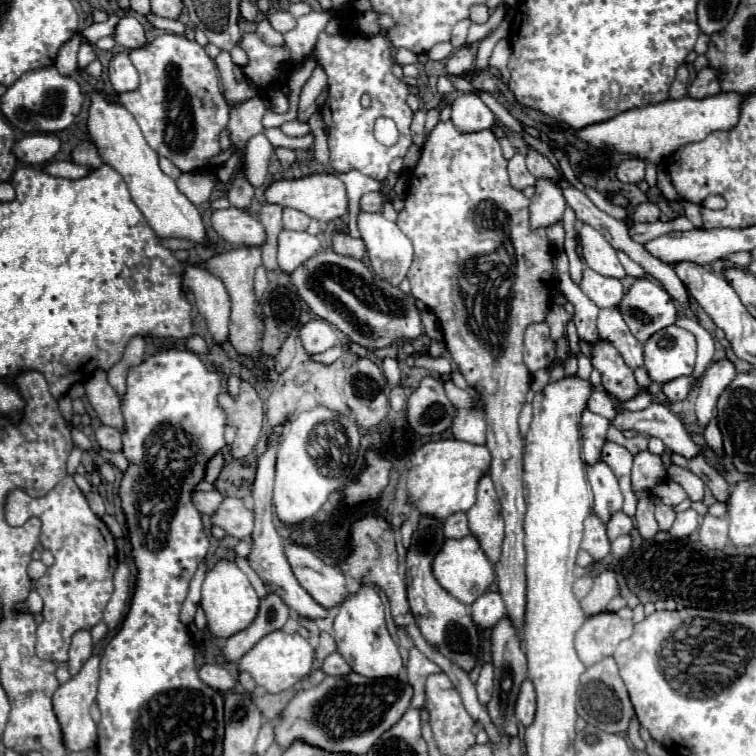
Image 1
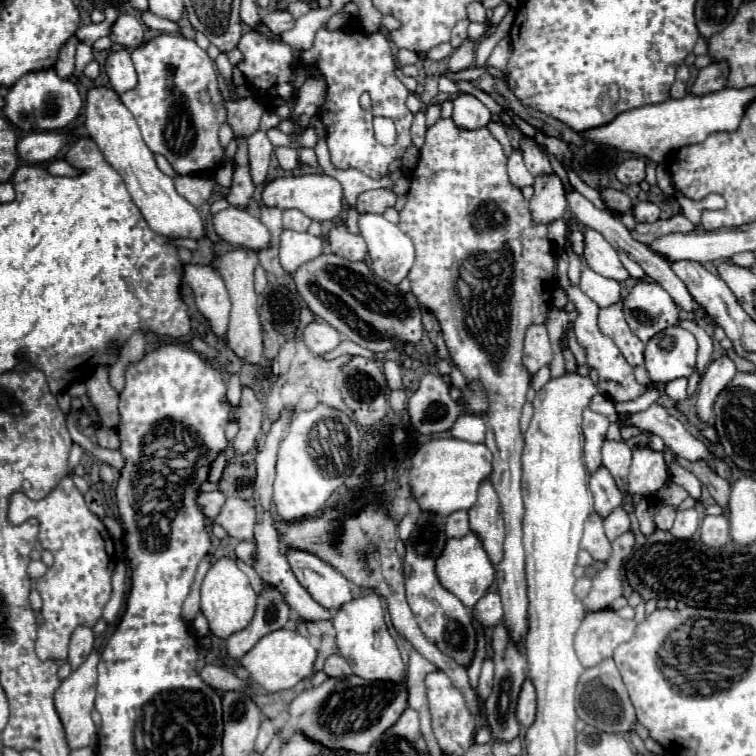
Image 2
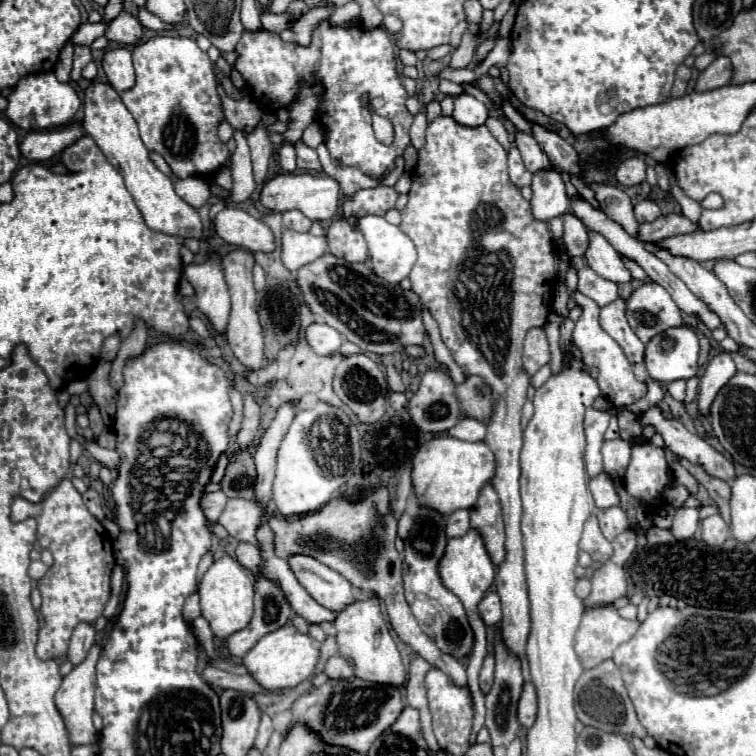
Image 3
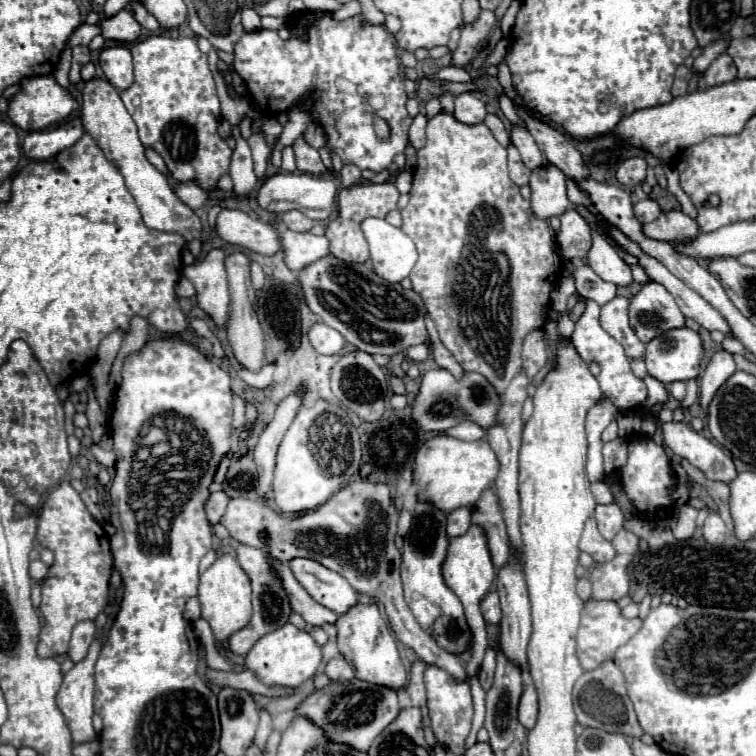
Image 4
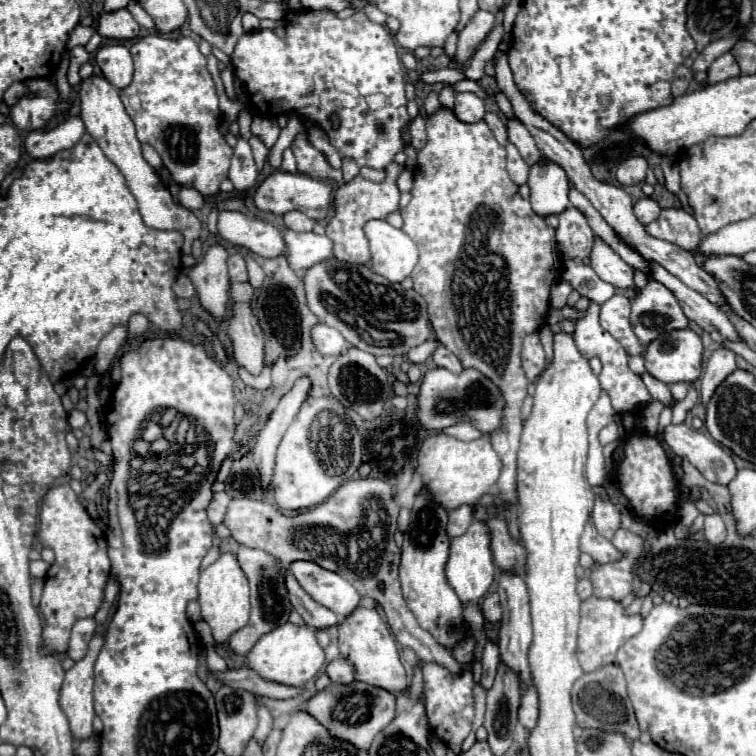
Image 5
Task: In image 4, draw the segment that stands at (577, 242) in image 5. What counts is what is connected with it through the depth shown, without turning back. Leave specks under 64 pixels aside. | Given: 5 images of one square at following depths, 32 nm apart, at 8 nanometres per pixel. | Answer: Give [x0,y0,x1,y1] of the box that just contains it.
[556,208,592,258]

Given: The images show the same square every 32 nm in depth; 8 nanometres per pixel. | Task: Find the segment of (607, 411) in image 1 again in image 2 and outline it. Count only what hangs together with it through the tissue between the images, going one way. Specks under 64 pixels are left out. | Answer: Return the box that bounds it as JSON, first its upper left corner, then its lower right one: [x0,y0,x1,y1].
[590,394,618,428]

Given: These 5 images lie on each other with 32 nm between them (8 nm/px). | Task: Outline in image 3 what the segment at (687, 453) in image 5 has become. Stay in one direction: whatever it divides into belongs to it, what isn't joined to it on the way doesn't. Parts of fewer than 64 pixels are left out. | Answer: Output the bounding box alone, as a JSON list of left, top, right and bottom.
[640,406,734,480]

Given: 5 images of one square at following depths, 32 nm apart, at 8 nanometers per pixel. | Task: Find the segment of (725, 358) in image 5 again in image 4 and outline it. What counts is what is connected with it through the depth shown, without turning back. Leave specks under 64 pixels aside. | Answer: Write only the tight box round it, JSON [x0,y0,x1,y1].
[700,350,736,408]

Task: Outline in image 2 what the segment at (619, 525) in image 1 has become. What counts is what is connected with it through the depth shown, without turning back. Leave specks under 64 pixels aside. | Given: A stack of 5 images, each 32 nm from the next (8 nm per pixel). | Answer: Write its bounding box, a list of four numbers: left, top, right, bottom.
[602,508,630,542]

